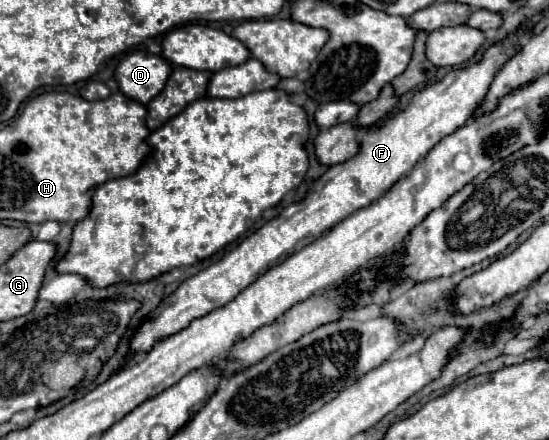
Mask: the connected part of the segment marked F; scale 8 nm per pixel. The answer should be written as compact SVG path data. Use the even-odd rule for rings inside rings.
M515 34L507 36L505 42L491 46L483 54L483 60L475 66L453 70L445 76L445 80L419 90L405 110L397 112L385 126L367 132L361 138L359 154L341 164L329 166L327 172L313 184L313 188L301 202L287 206L277 218L269 220L263 228L245 238L219 262L181 282L173 294L163 298L153 316L149 316L139 326L137 334L131 340L131 352L135 352L135 356L147 354L159 338L177 334L183 328L187 328L191 320L201 318L213 312L215 308L221 308L223 304L231 302L263 272L267 272L275 264L281 264L287 256L311 244L319 234L333 228L339 220L345 220L349 214L381 198L403 174L409 174L415 168L415 164L423 160L441 138L453 134L473 116L473 110L487 94L493 76L499 72L507 56L515 52L515 40Z

